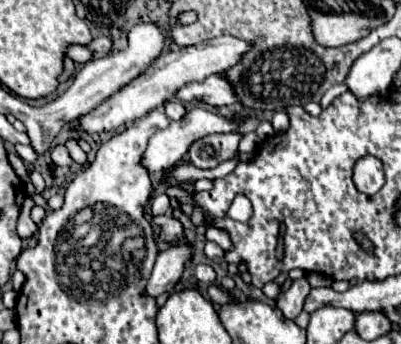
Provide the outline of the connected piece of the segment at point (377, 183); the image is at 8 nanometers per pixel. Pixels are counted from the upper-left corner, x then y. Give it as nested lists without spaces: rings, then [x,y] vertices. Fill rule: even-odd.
[[[367,155],[355,163],[355,175],[353,181],[359,191],[363,193],[377,193],[383,187],[383,167],[381,161]]]

